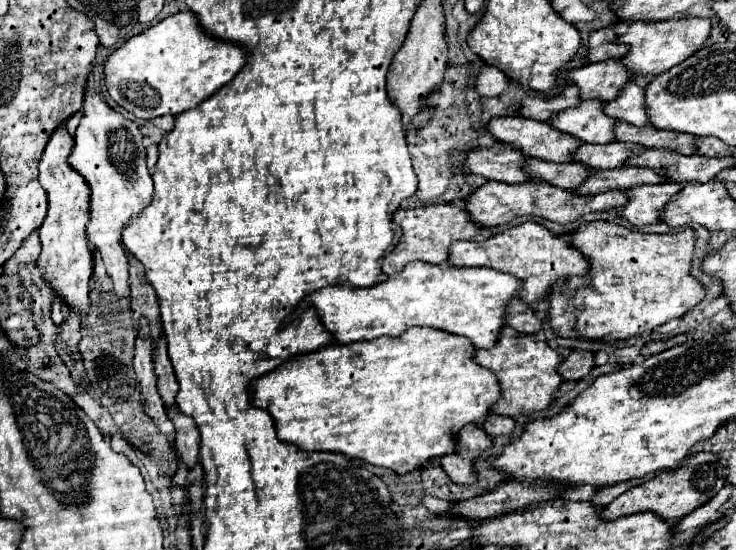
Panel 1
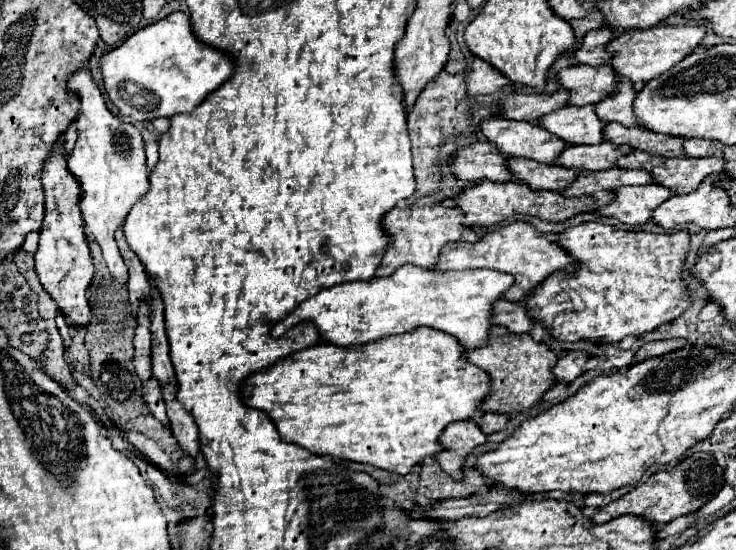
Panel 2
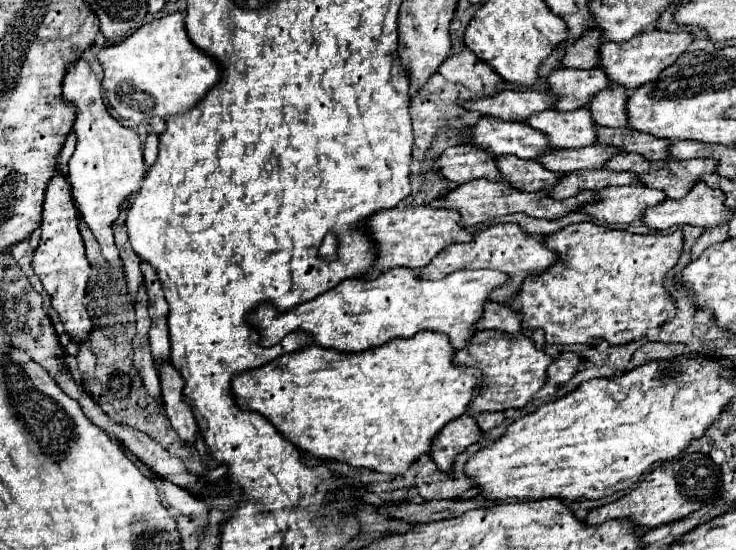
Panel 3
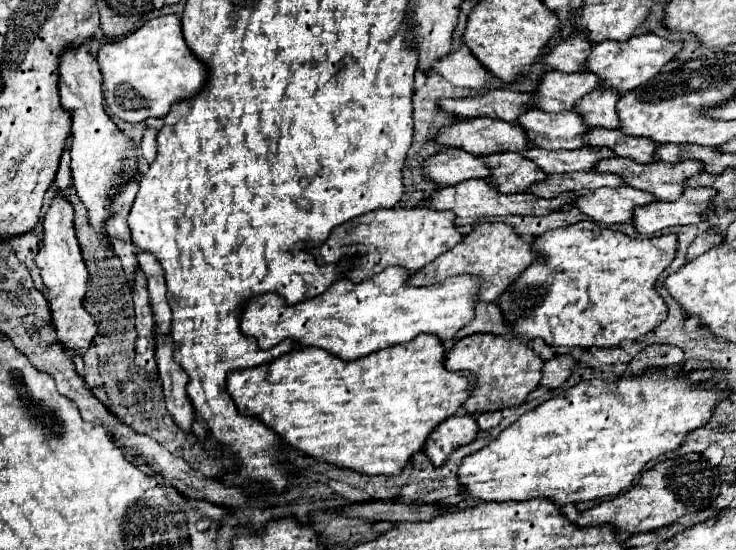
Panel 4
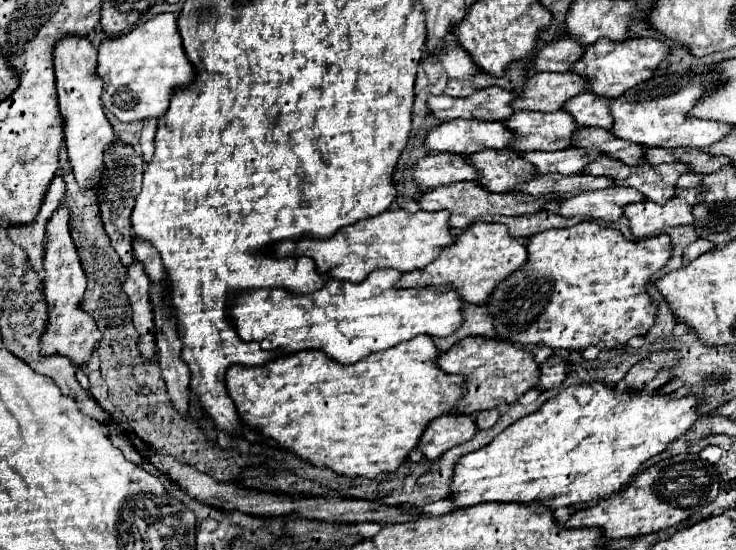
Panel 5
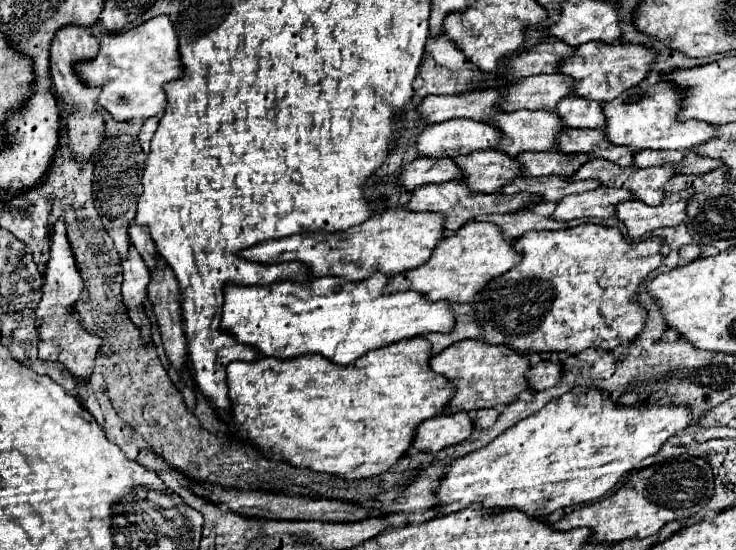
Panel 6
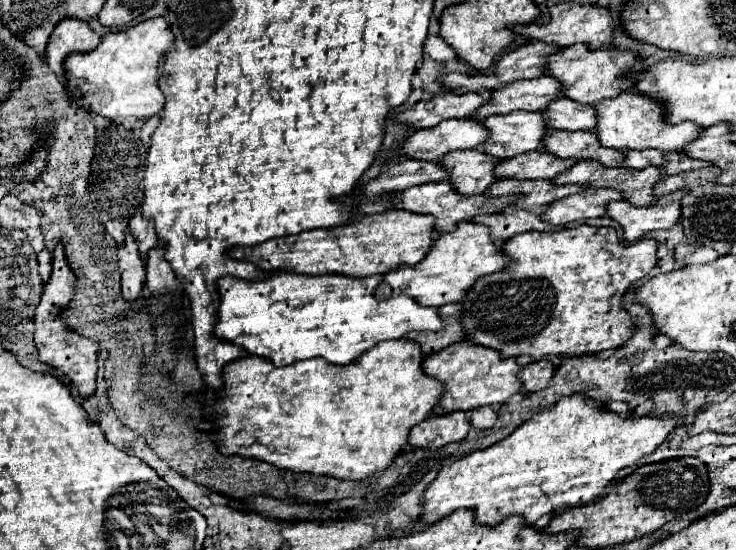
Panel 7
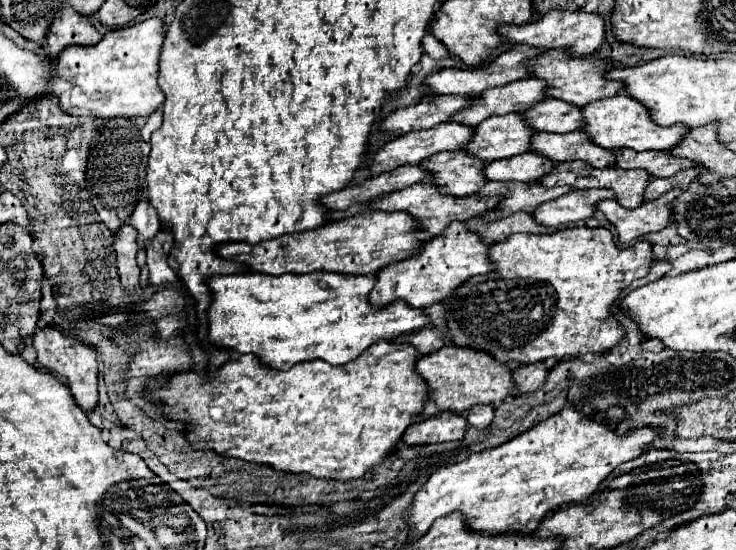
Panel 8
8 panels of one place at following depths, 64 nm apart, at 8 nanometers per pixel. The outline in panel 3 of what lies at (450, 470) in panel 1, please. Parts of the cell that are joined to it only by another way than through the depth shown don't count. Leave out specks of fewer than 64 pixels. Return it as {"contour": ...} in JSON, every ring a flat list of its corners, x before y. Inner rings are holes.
{"contour":[[462,414,454,420,450,420,432,440,430,446,430,458,442,472,452,470,454,458,466,450,470,444,478,442,482,436,482,430,478,428,476,420,470,414]]}

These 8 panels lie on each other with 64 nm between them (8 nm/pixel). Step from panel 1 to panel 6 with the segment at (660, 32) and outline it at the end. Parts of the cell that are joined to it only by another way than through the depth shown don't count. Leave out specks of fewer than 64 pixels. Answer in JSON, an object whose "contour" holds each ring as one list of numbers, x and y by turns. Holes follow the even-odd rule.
{"contour":[[588,42,588,44,578,46,574,50,574,54,568,56,566,60,560,60,558,72,564,76,572,76,576,80,574,88,572,88,574,96,580,96,586,100,596,100,596,102,606,102,606,100,618,98,620,92,640,84,646,78,654,58,656,58,656,52,646,46]]}

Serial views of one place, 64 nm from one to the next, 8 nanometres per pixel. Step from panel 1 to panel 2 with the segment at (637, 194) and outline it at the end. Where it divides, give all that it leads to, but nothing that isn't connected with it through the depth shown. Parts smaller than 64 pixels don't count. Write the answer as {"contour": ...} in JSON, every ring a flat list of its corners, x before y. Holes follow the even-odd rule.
{"contour":[[658,184,648,186,620,186,614,190,614,200,596,210,600,216,618,218,622,224,644,224,652,212,672,196,668,188]]}

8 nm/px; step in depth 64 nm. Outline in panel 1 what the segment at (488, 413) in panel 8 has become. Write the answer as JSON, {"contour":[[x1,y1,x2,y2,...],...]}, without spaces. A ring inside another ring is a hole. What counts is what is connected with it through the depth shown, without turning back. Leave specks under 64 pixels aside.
{"contour":[[490,414,486,416,484,424,482,424,484,432,488,436,502,436,502,434,512,434,514,430,514,420,508,416,498,416,498,414]]}

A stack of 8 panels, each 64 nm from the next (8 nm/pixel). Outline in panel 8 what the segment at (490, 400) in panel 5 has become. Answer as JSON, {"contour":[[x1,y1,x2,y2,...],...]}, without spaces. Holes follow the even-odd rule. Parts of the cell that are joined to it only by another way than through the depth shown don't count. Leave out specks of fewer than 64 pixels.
{"contour":[[442,346,440,350,418,358,416,372,430,388,428,404,434,404,438,412,464,412,476,404,502,402,514,388,508,364,500,364,492,356,472,348]]}

